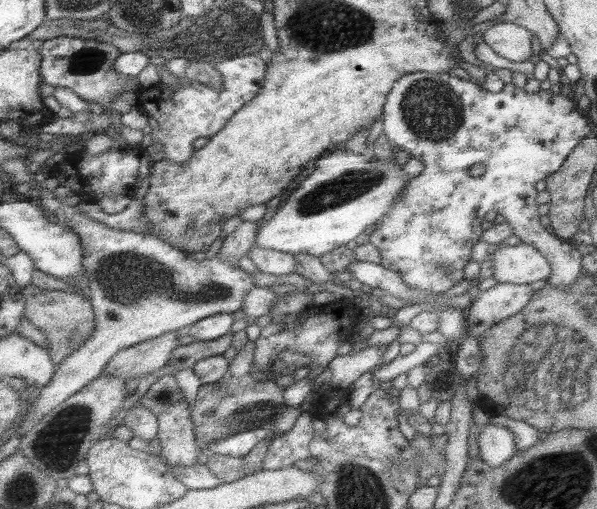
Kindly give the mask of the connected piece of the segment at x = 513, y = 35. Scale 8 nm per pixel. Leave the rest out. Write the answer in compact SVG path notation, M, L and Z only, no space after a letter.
M501 22L491 25L475 40L485 41L497 55L510 61L534 59L531 39L534 33L518 26L516 23Z

